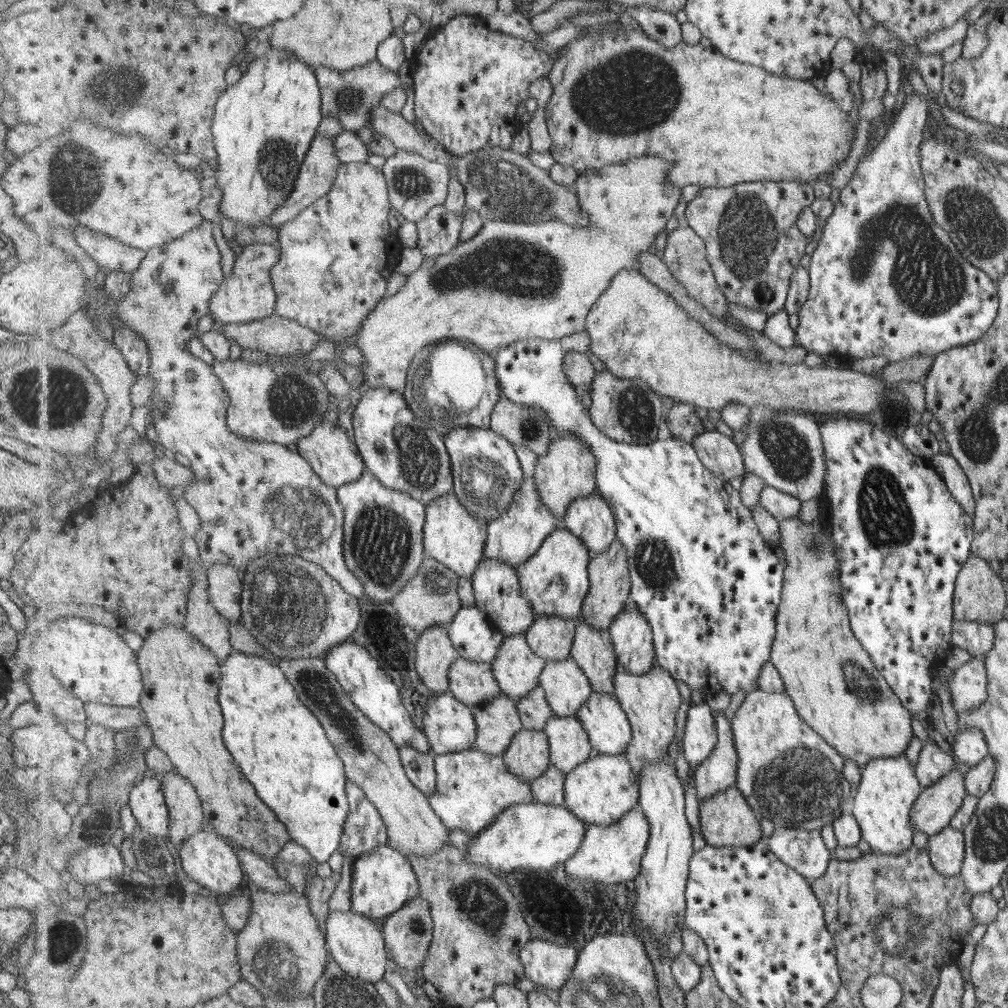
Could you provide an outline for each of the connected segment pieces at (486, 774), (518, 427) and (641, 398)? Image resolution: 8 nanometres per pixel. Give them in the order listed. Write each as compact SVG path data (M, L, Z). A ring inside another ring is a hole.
M478 748L436 754L437 792L429 796L431 807L449 829L479 834L493 825L503 812L519 804L535 801L532 783L515 775L502 755L491 755Z
M505 394L493 411L491 429L512 444L529 447L538 456L546 455L552 441L559 436L551 417L541 407L516 404Z
M604 368L595 375L589 395L592 403L590 414L595 426L611 439L629 444L649 444L657 440L659 424L665 421L662 396L655 393L647 381L624 379Z

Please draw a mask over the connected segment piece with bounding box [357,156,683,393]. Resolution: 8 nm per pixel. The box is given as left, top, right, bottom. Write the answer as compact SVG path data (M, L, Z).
M645 156L632 157L623 163L611 163L601 167L601 169L589 169L580 172L574 188L579 196L579 204L587 218L591 220L589 227L573 227L559 219L549 219L539 221L539 223L518 223L517 221L491 220L485 221L484 227L477 233L475 238L468 241L462 241L457 244L449 254L441 254L435 258L429 258L424 261L419 270L415 270L411 276L408 276L406 283L393 295L384 295L377 308L367 316L363 329L358 334L357 346L362 348L365 354L366 362L361 365L360 370L363 372L363 387L360 390L387 388L399 393L405 393L405 382L407 382L407 370L411 369L411 364L415 354L421 352L425 346L437 345L441 342L453 340L468 340L482 350L496 356L504 348L511 347L511 344L519 343L526 339L541 338L544 340L559 341L567 339L572 335L586 332L587 316L592 307L598 302L599 297L608 290L611 281L623 270L635 270L639 268L639 256L643 252L652 252L651 246L655 244L657 236L661 232L666 232L669 220L673 218L679 200L682 200L683 189L673 183L667 183L669 170L675 166L673 161L667 161L663 157Z

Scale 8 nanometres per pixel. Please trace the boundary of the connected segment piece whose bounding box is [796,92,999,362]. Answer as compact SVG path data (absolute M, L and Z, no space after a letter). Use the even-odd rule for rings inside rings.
M913 92L911 95L907 95L907 97L902 97L903 106L895 115L895 120L893 124L891 124L887 129L885 135L883 135L883 140L879 141L879 145L873 149L871 154L865 154L864 157L857 164L855 171L853 172L852 179L846 184L846 186L840 192L840 198L835 205L834 213L829 217L829 220L824 222L824 228L822 229L822 233L820 235L820 240L816 246L816 249L813 251L810 263L809 263L809 277L810 277L810 286L811 292L809 293L809 299L803 303L803 307L801 307L801 311L799 311L798 315L798 328L796 329L796 335L798 344L807 351L807 354L814 353L819 354L821 356L831 356L831 354L841 354L848 357L865 359L873 356L882 356L888 359L889 362L898 362L899 360L906 360L907 358L916 358L917 360L922 359L923 357L934 357L937 354L942 354L943 352L950 350L951 347L962 346L963 344L969 344L978 340L987 329L991 327L991 324L994 323L995 315L998 314L998 290L994 287L993 281L990 279L990 276L987 276L987 273L981 271L981 269L975 268L974 265L970 263L967 259L963 258L961 253L955 248L953 241L950 239L950 236L943 230L939 228L937 222L933 219L933 215L930 212L929 204L925 204L925 199L923 198L923 179L921 178L921 172L919 172L919 157L921 156L921 147L919 144L921 142L921 136L923 136L923 126L925 126L925 120L927 120L927 114L925 114L925 110L927 110L928 106L925 104L925 100L923 100L923 96L921 94Z

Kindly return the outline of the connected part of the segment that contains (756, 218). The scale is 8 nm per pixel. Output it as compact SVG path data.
M799 181L746 182L731 187L707 187L687 204L684 224L706 241L707 257L726 298L747 309L765 313L768 317L783 311L787 304L791 276L807 248L807 240L799 228L799 215L815 201L812 184Z

